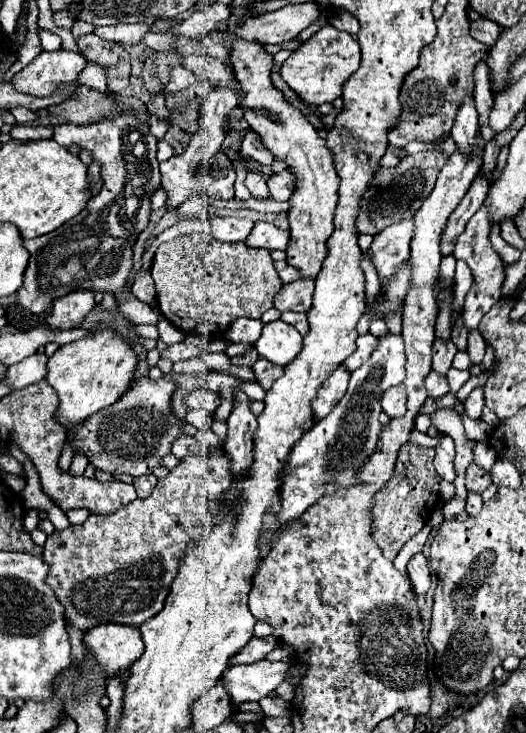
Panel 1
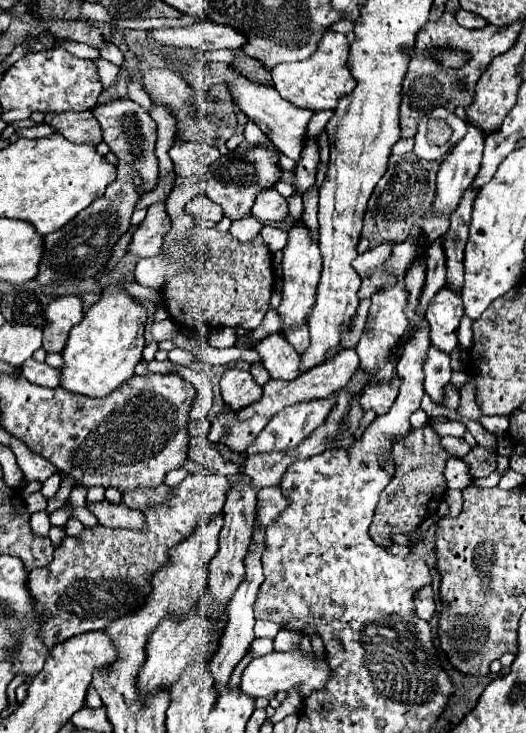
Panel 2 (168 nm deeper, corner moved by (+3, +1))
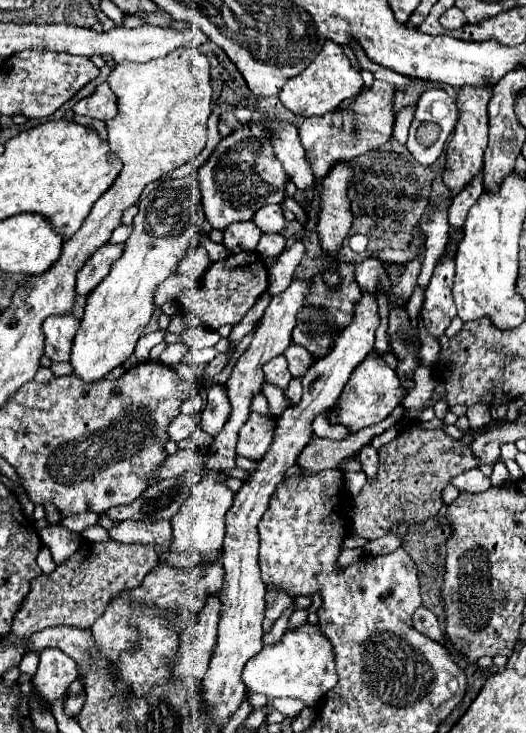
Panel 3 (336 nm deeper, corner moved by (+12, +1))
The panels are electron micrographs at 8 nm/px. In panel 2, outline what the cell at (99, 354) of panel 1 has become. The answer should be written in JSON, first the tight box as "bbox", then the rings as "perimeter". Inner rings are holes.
{"bbox":[59,284,147,398],"perimeter":[[[111,284],[103,290],[97,304],[89,308],[83,322],[73,326],[69,340],[61,352],[63,366],[59,386],[73,394],[83,394],[91,398],[105,398],[123,382],[135,376],[135,366],[141,362],[141,352],[145,346],[143,330],[147,322],[147,312],[139,306],[125,290]]]}

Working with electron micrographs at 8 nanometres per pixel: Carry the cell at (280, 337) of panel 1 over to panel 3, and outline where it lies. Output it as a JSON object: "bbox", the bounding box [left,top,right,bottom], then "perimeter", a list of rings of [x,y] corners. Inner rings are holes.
{"bbox":[264,356,290,390],"perimeter":[[[280,356],[280,358],[272,358],[272,362],[266,362],[264,364],[264,374],[266,374],[266,380],[282,390],[288,388],[288,382],[290,382],[290,374],[288,374],[288,366],[286,366],[286,358]]]}

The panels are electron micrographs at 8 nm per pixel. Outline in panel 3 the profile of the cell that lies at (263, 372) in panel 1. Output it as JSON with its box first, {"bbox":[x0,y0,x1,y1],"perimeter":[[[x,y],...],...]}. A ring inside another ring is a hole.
{"bbox":[200,384,230,436],"perimeter":[[[212,384],[206,390],[206,408],[202,410],[202,420],[200,420],[202,430],[210,436],[216,436],[222,430],[224,422],[228,420],[228,414],[230,414],[230,406],[224,386]]]}

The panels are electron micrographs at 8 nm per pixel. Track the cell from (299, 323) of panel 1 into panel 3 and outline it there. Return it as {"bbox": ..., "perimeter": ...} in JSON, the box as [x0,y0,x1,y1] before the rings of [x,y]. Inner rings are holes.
{"bbox":[284,346,314,378],"perimeter":[[[290,346],[284,352],[284,356],[288,360],[288,370],[290,370],[292,378],[302,378],[308,372],[308,368],[314,364],[314,360],[308,354],[308,350],[300,350],[298,346]]]}

